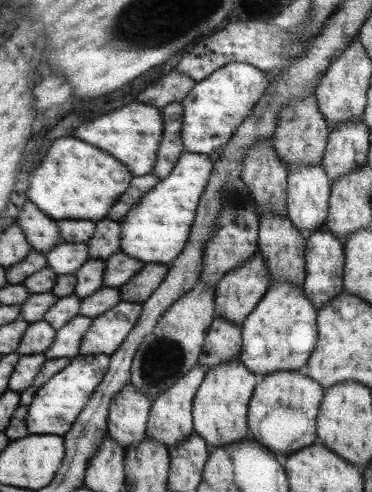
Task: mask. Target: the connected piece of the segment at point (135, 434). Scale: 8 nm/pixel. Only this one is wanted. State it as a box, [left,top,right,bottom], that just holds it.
[106,382,152,451]

